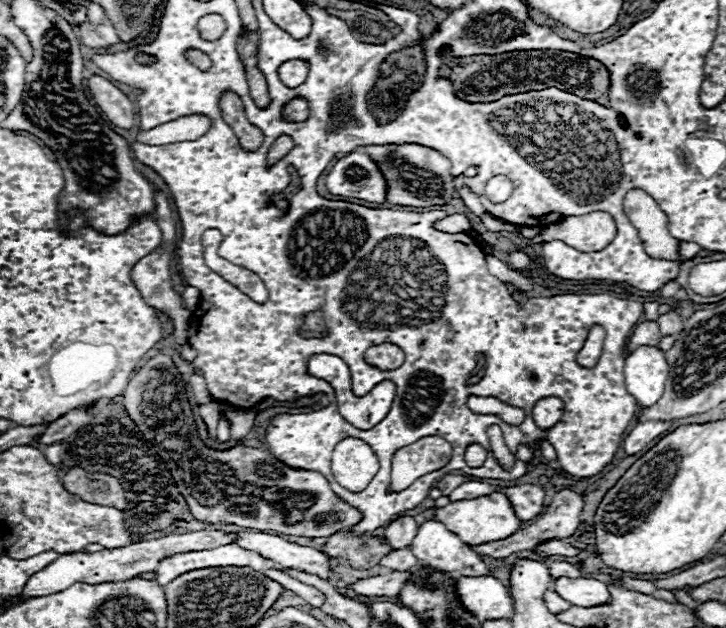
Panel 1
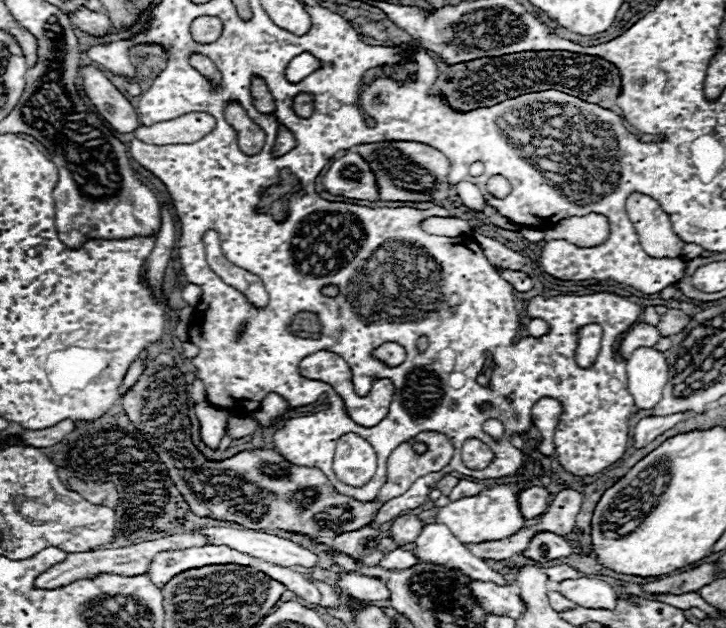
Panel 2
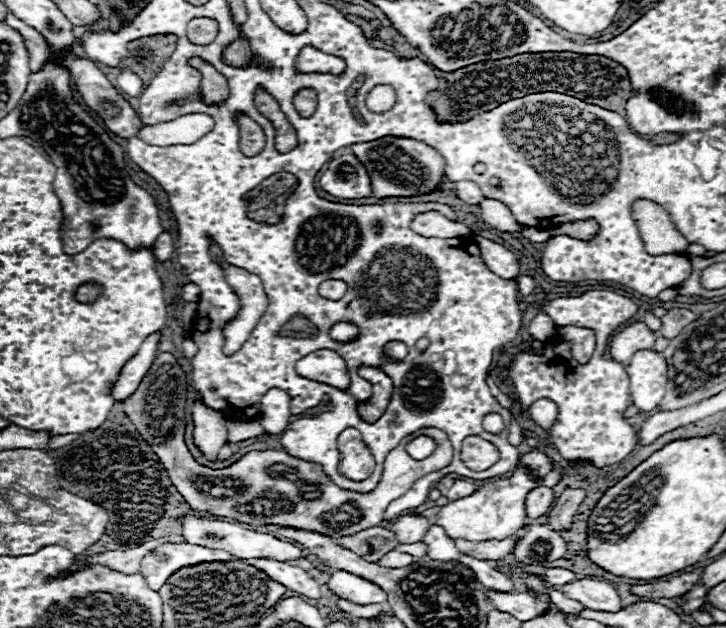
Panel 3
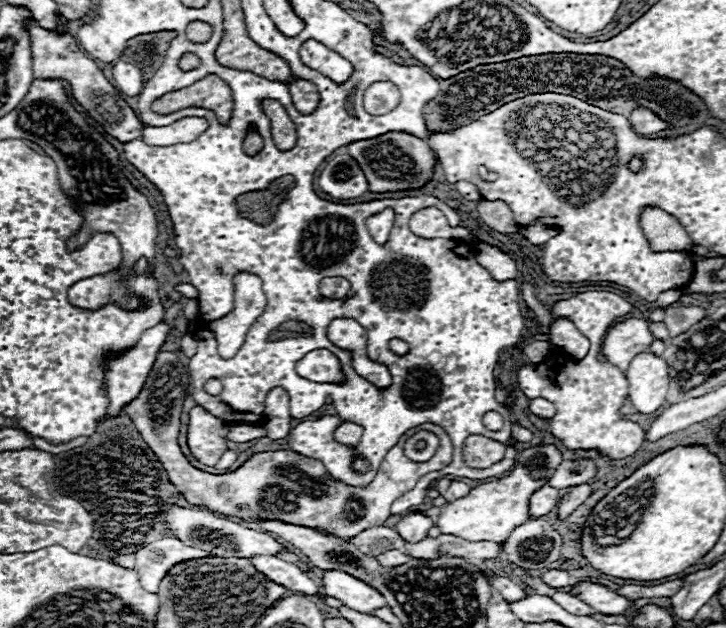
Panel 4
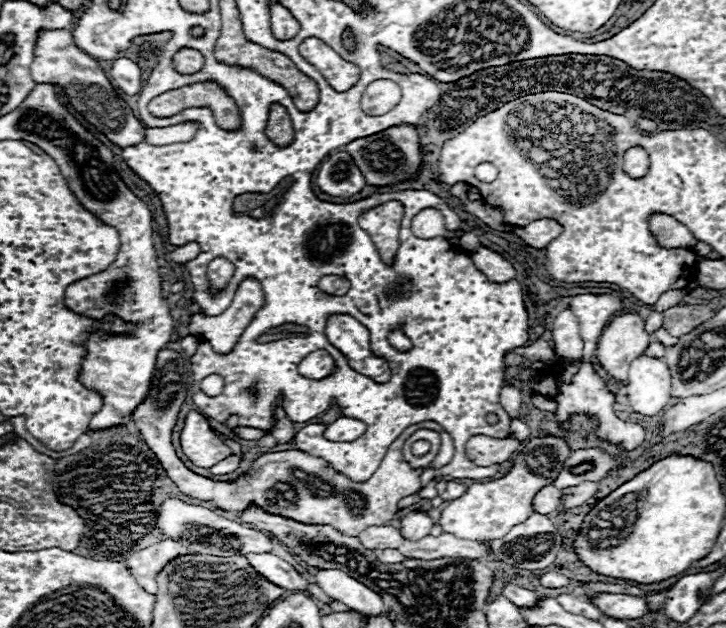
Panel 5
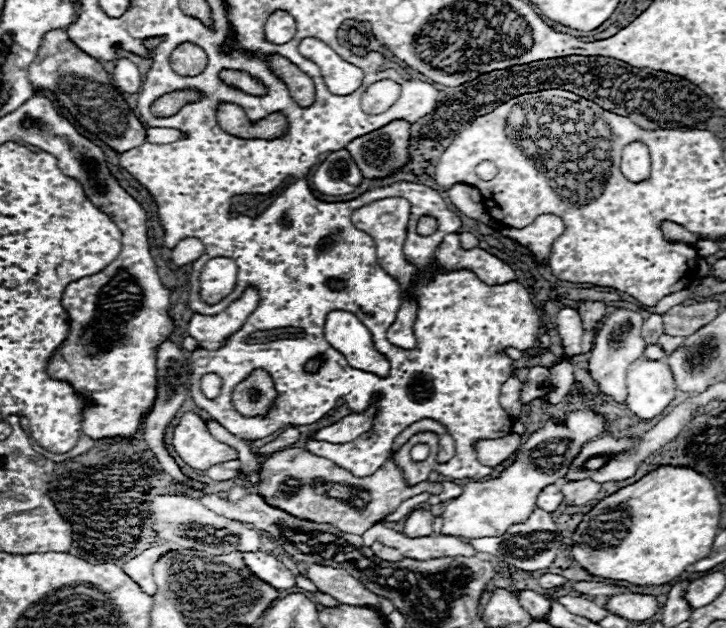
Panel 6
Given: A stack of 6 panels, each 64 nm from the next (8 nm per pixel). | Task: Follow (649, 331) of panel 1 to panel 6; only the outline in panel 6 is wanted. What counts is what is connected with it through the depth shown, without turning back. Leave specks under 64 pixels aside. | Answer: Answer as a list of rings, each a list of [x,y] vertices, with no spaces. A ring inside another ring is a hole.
[[[628,308],[614,310],[602,320],[602,324],[594,336],[594,346],[592,346],[590,360],[588,360],[588,374],[596,382],[602,398],[612,398],[618,404],[622,404],[626,400],[626,370],[634,360],[638,360],[642,356],[642,352],[646,348],[646,342],[640,334],[642,322],[644,322],[644,318],[638,312],[628,310]]]

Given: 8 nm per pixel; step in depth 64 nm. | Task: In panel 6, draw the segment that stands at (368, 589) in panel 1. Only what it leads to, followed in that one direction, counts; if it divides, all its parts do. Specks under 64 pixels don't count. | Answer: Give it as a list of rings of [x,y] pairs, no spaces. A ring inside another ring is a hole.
[[[310,564],[306,568],[306,578],[312,580],[320,592],[330,594],[342,604],[370,604],[380,608],[378,596],[366,590],[364,584],[346,570],[322,564]]]

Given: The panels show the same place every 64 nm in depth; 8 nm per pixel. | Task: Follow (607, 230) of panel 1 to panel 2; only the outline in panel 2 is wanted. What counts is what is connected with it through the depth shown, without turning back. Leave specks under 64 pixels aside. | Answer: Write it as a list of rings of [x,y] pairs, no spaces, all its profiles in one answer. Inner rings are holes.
[[[588,214],[584,218],[582,216],[566,218],[546,230],[546,242],[564,238],[578,246],[602,244],[602,240],[606,240],[606,236],[608,236],[608,220],[598,214]]]

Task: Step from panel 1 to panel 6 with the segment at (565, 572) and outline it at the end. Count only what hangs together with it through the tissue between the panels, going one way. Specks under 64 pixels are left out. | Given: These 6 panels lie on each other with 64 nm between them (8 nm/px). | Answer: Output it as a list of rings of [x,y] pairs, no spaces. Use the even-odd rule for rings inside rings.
[[[544,574],[544,576],[538,578],[538,582],[540,582],[542,588],[554,588],[554,586],[566,584],[568,580],[564,576],[560,576],[560,574]]]

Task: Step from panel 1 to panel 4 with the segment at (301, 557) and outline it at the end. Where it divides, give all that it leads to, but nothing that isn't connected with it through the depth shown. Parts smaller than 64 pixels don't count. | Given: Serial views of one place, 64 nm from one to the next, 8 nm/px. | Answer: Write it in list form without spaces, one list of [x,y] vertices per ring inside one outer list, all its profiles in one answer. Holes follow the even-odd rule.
[[[170,504],[164,514],[164,522],[168,524],[168,530],[182,540],[186,546],[200,548],[204,552],[210,552],[212,556],[226,556],[226,558],[250,558],[258,554],[276,554],[280,550],[286,550],[282,544],[278,544],[270,534],[256,532],[250,528],[244,528],[236,522],[230,522],[226,518],[218,518],[214,512],[204,508],[182,508],[176,504]]]

